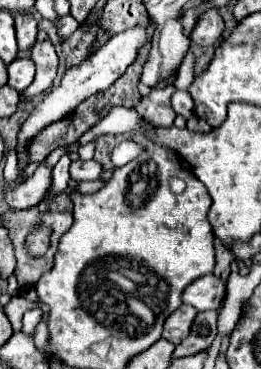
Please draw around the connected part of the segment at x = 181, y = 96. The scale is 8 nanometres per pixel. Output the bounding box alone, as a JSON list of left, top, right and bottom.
[171,91,193,119]

